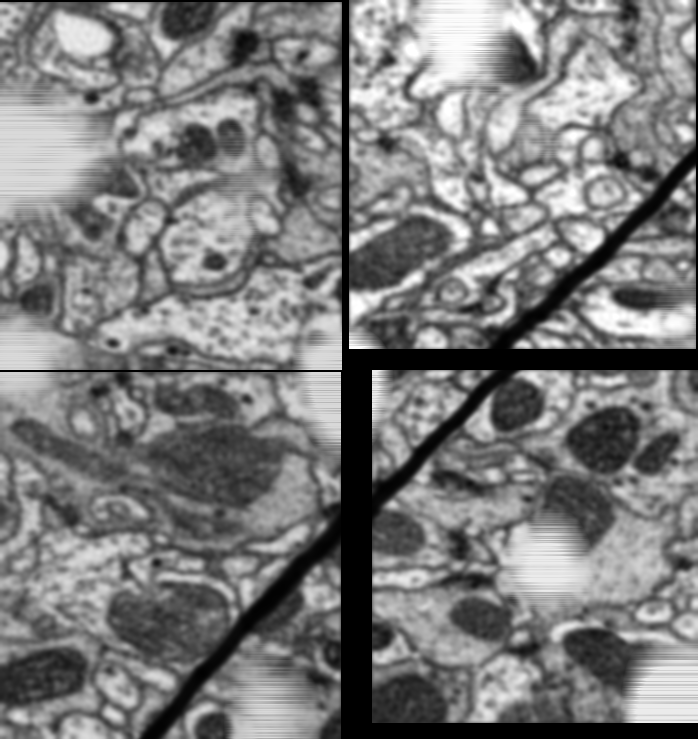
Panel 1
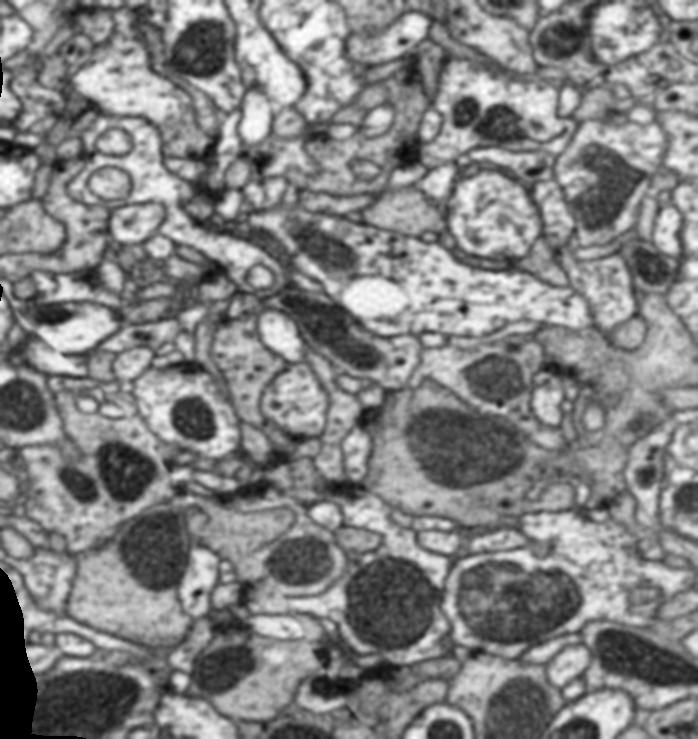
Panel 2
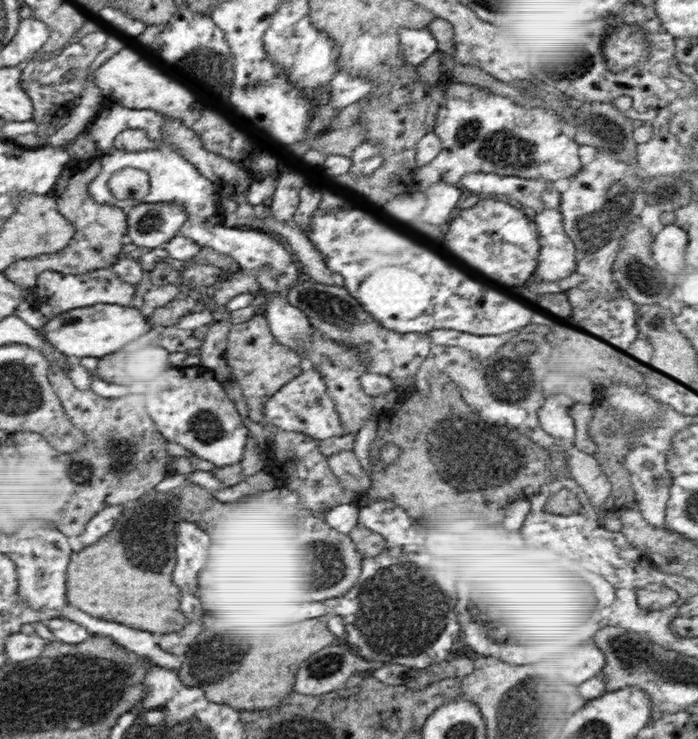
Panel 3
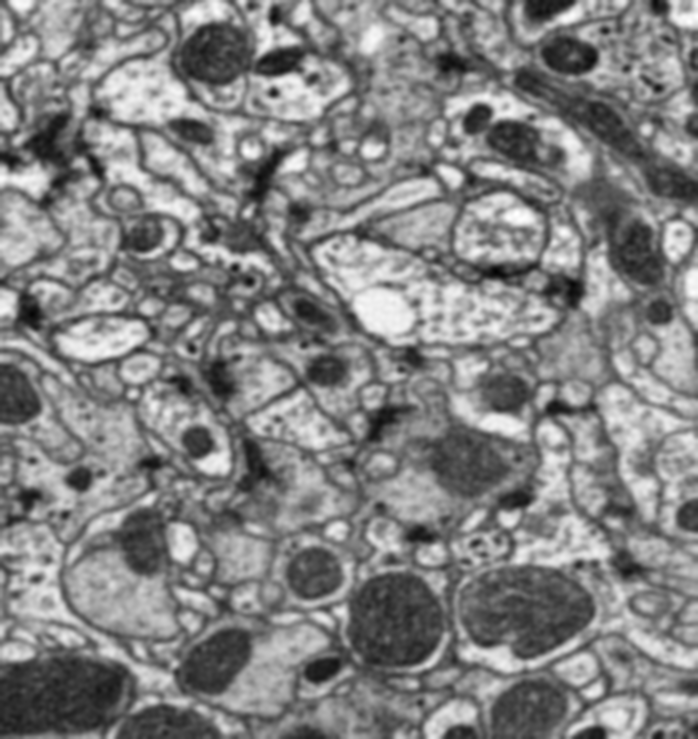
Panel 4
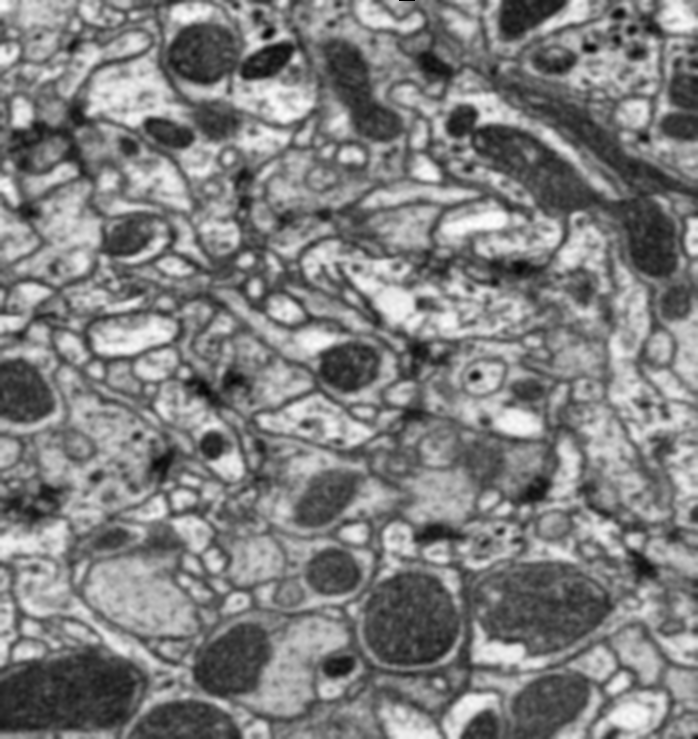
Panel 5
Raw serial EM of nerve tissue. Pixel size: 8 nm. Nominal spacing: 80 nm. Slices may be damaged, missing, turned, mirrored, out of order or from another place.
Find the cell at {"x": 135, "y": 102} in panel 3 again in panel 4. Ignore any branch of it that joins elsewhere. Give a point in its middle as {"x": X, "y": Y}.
{"x": 143, "y": 91}

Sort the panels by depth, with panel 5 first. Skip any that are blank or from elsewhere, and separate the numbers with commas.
5, 4, 3, 2, 1

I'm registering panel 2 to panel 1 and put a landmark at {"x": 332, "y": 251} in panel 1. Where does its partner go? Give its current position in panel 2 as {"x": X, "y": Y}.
{"x": 370, "y": 223}

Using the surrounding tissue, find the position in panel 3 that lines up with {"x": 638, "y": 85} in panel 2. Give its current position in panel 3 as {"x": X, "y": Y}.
{"x": 642, "y": 102}

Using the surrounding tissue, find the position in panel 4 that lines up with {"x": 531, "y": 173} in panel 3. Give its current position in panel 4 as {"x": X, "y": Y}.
{"x": 538, "y": 162}

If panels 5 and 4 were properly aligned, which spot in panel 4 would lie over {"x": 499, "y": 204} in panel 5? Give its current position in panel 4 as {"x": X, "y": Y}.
{"x": 517, "y": 201}

